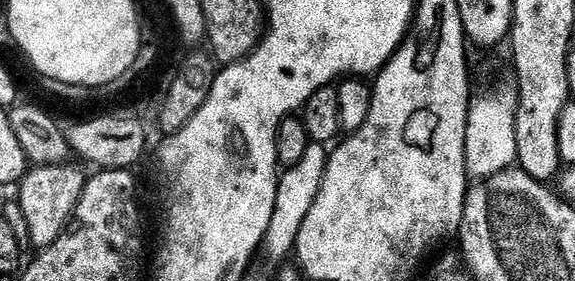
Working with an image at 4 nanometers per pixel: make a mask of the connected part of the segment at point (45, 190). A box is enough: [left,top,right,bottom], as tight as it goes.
[19,163,86,250]

